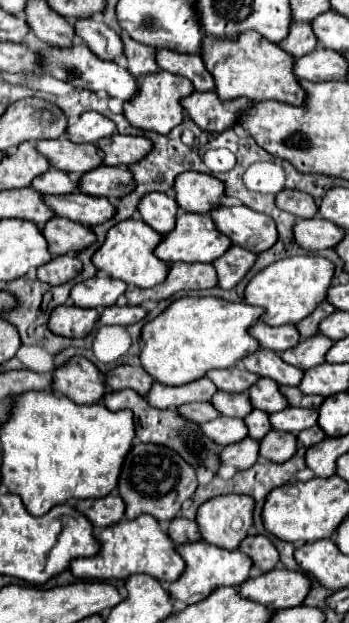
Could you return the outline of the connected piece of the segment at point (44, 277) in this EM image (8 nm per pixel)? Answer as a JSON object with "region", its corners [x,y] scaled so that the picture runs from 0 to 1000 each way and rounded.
{"region":[[[172,409],[132,425],[109,429],[109,448],[143,457],[178,457],[212,448],[235,435],[235,422],[218,409]]]}

